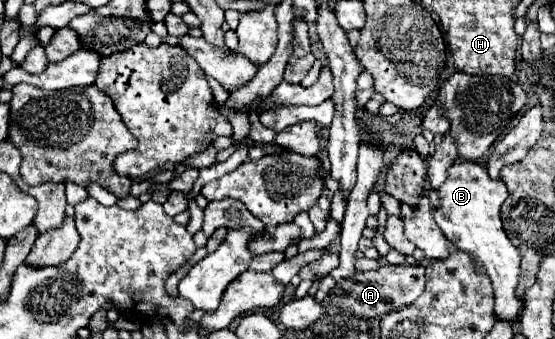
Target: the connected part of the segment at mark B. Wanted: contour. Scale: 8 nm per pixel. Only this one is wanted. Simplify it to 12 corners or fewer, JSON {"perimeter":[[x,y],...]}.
{"perimeter":[[455,162],[435,222],[473,256],[495,292],[495,318],[519,320],[521,256],[499,208],[505,184]]}

